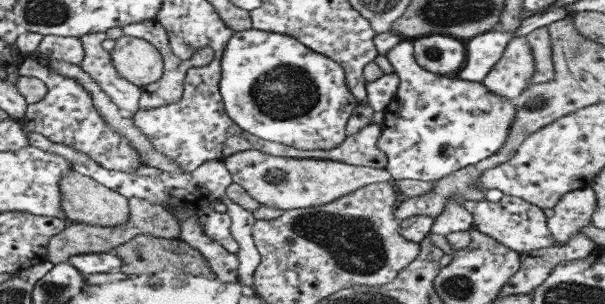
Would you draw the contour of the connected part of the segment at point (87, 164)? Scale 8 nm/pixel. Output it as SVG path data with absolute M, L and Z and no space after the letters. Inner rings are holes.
M28 131L29 145L38 149L64 157L71 168L80 174L92 178L94 181L106 186L109 190L114 190L126 199L130 200L133 197L160 204L168 210L188 210L193 216L199 218L199 225L202 227L204 234L221 244L226 251L232 254L238 254L239 244L234 240L233 234L230 232L231 216L226 212L217 212L212 209L212 204L220 201L225 197L226 188L232 183L230 171L226 168L224 161L209 161L195 168L192 172L179 173L178 171L160 171L156 176L135 175L117 170L108 170L103 166L98 165L89 155L82 152L74 151L68 146L50 143L45 137L37 133Z

